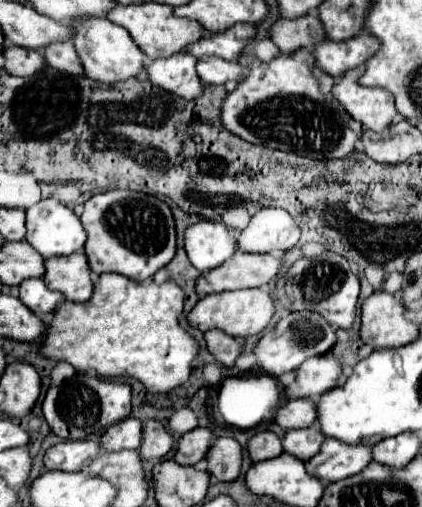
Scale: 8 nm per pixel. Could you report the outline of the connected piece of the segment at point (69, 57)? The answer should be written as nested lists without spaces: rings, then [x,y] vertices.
[[[55,43],[51,47],[45,47],[43,55],[53,69],[67,73],[67,75],[85,77],[85,69],[79,61],[79,55],[77,55],[73,43]]]

